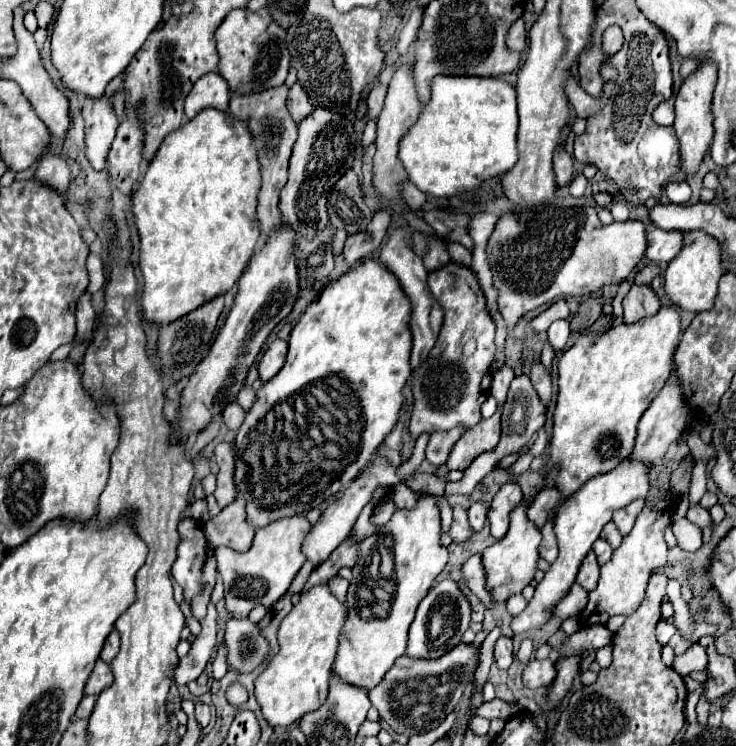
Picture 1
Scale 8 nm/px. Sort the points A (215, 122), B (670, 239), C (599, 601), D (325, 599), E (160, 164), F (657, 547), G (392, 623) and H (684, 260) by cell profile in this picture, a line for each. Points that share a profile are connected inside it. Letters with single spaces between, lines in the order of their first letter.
A E
B
C F
D
G
H

